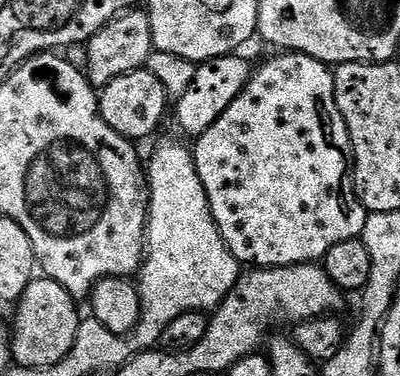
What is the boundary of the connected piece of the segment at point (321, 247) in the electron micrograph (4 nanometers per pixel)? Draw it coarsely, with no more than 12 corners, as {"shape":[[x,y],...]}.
{"shape":[[277,54],[192,145],[242,266],[324,261],[365,208],[330,65]]}

